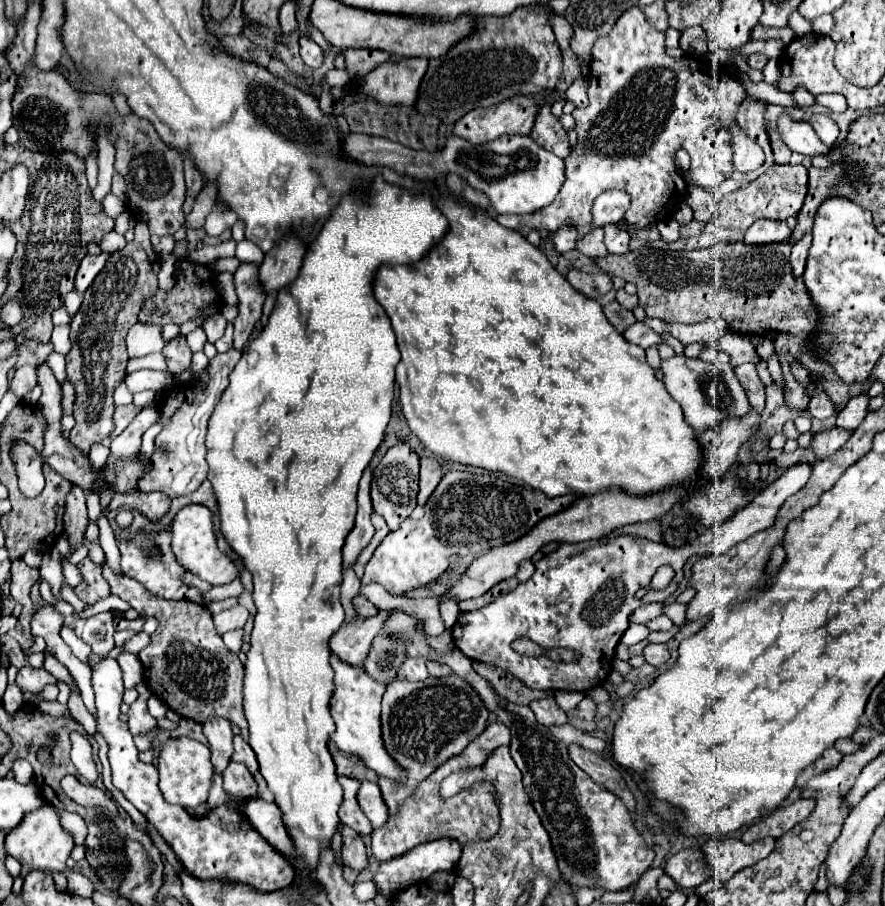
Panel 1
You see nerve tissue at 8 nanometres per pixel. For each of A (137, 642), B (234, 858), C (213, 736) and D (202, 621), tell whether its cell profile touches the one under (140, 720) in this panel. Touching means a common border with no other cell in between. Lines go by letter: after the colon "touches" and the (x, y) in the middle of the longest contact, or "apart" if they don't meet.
A: apart
B: touches (129, 729)
C: apart
D: touches (147, 685)

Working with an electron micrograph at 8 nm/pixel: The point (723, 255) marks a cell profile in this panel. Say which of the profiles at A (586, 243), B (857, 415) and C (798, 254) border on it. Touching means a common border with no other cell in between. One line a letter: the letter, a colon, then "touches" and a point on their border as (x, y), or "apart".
A: touches (600, 257)
B: touches (849, 399)
C: touches (789, 262)

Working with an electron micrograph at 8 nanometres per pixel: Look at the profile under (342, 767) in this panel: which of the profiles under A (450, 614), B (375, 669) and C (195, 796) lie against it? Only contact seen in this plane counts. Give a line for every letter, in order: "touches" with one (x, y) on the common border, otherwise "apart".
A: apart
B: apart
C: apart

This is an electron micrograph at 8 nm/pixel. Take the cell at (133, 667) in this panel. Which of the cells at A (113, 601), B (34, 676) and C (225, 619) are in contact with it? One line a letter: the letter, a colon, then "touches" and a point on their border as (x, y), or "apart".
A: apart
B: apart
C: apart

